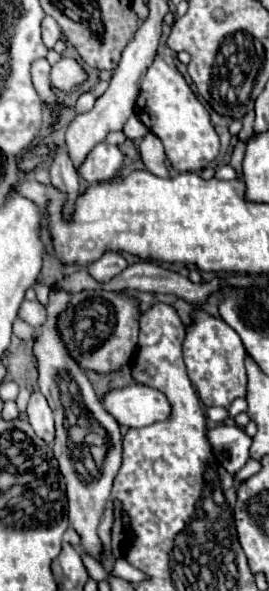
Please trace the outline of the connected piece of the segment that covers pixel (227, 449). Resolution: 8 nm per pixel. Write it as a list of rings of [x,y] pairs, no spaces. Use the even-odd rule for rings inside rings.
[[[221,425],[207,431],[217,461],[235,475],[249,459],[249,447],[253,439],[237,425]]]

